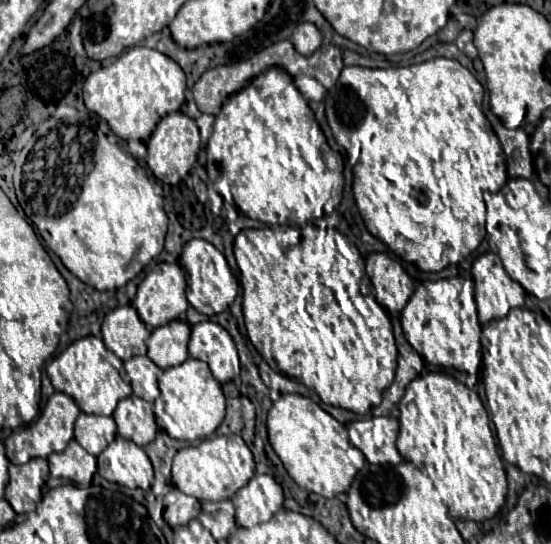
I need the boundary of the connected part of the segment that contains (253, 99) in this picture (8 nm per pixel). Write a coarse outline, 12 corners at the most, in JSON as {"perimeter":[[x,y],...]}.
{"perimeter":[[291,76],[215,116],[224,201],[271,226],[329,215],[343,172]]}

